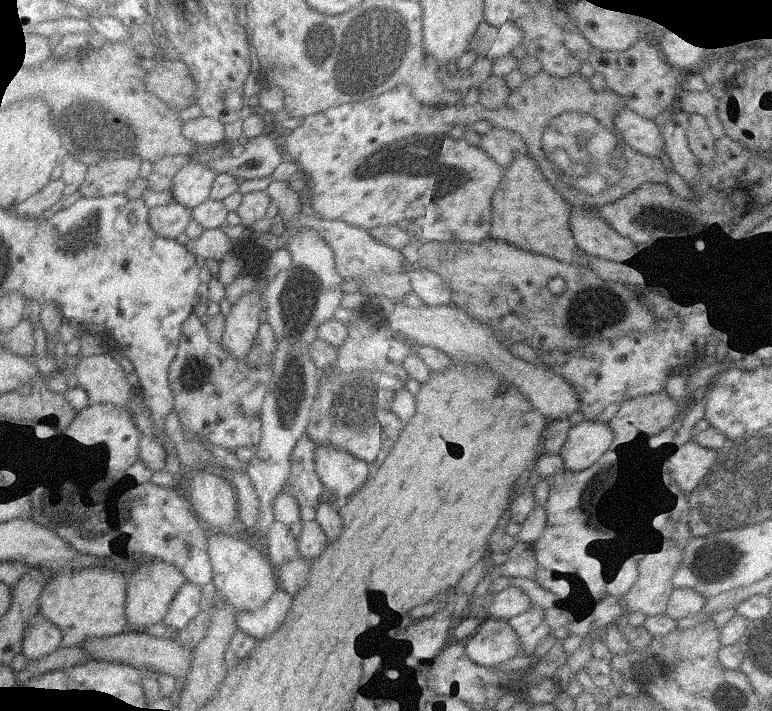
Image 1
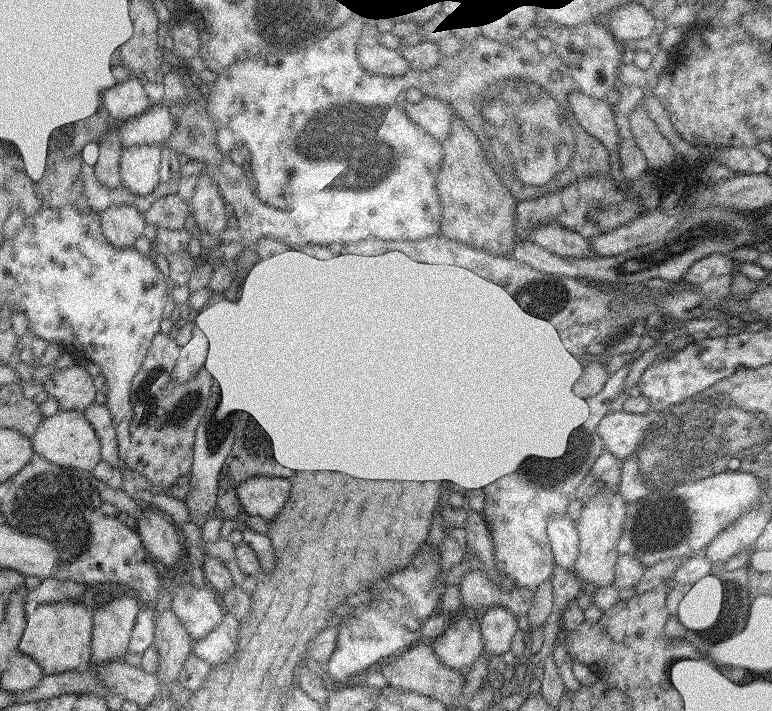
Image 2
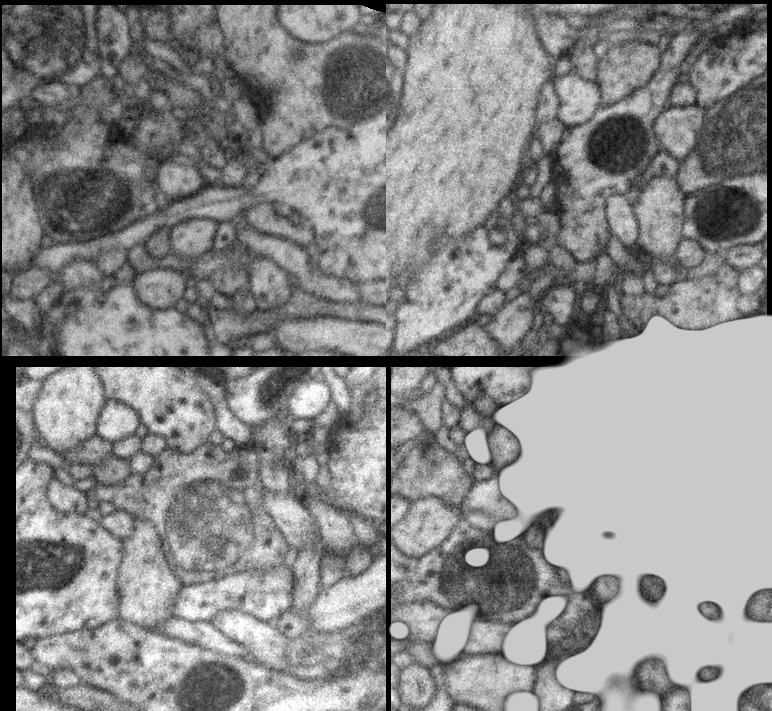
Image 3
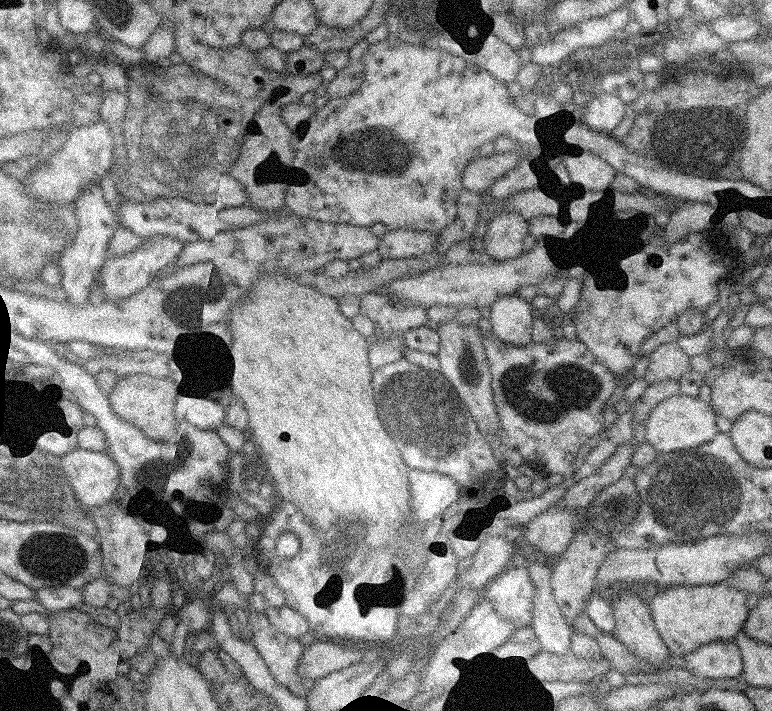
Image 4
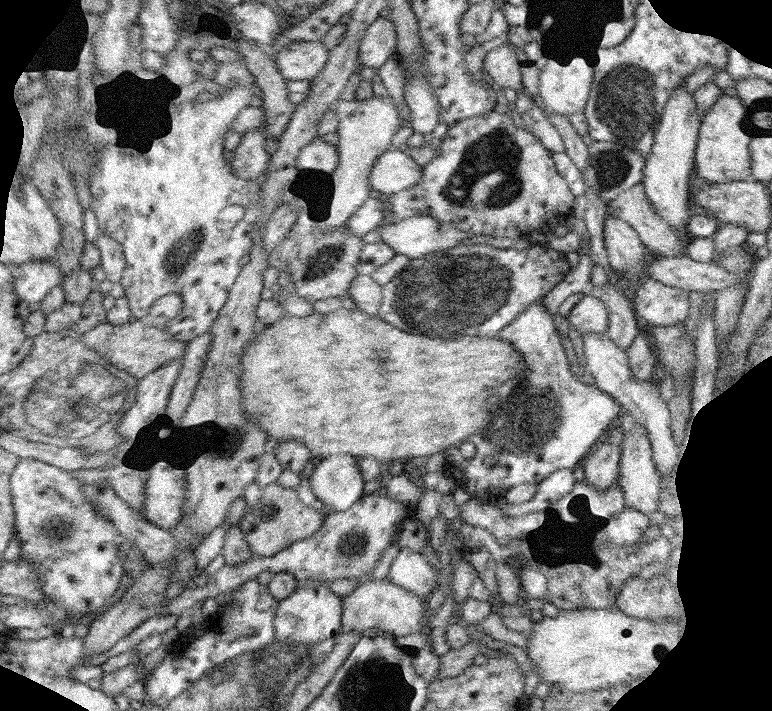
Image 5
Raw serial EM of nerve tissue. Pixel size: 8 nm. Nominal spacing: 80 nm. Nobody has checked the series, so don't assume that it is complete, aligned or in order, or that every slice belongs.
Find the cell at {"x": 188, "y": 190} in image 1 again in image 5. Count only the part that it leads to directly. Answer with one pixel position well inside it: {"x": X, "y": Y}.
{"x": 303, "y": 61}

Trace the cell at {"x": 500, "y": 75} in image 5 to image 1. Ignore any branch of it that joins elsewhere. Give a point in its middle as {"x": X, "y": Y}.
{"x": 102, "y": 376}

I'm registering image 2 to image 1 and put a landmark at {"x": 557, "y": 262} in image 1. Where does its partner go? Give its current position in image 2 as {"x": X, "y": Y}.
{"x": 506, "y": 260}

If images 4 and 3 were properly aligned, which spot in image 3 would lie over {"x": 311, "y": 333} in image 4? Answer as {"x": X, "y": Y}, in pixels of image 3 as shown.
{"x": 464, "y": 31}

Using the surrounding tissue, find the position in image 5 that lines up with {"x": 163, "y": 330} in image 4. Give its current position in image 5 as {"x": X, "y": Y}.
{"x": 227, "y": 478}

